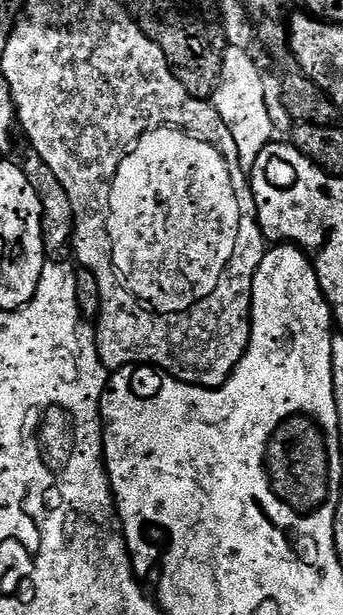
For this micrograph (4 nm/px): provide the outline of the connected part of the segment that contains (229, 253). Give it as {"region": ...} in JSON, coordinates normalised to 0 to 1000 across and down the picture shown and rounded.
{"region":[[[455,208],[449,215],[431,215],[379,241],[359,257],[347,276],[329,291],[324,302],[324,354],[318,356],[318,379],[329,395],[324,415],[329,434],[353,450],[367,468],[411,489],[414,494],[446,502],[461,511],[536,511],[560,507],[583,498],[621,473],[638,465],[638,459],[656,449],[662,433],[685,413],[685,393],[697,387],[697,322],[685,322],[685,302],[673,299],[673,270],[656,260],[656,254],[624,234],[528,213],[522,208]]]}

